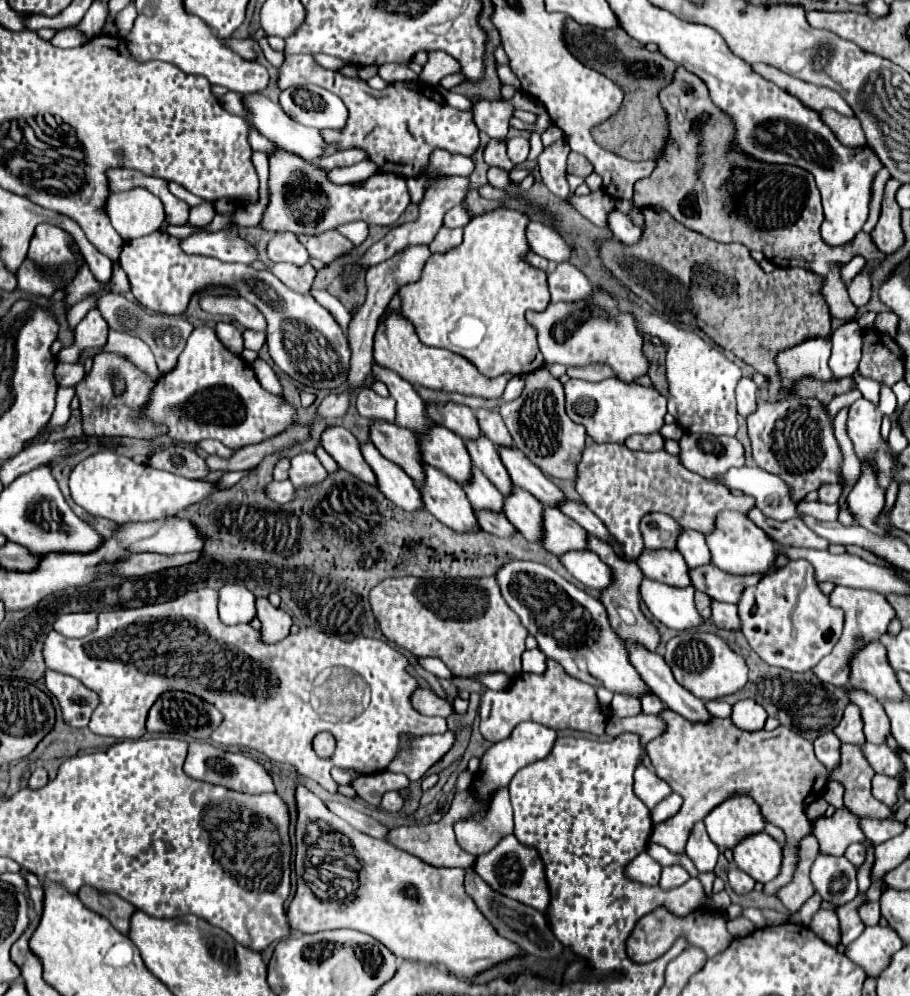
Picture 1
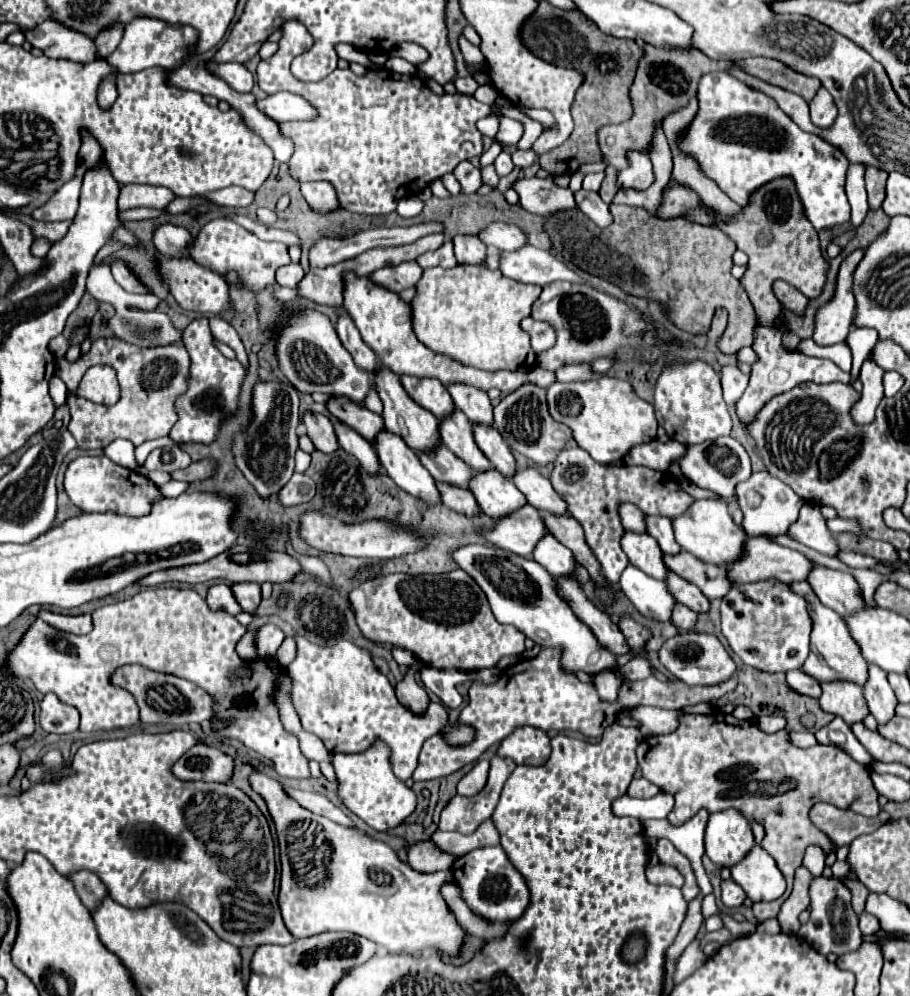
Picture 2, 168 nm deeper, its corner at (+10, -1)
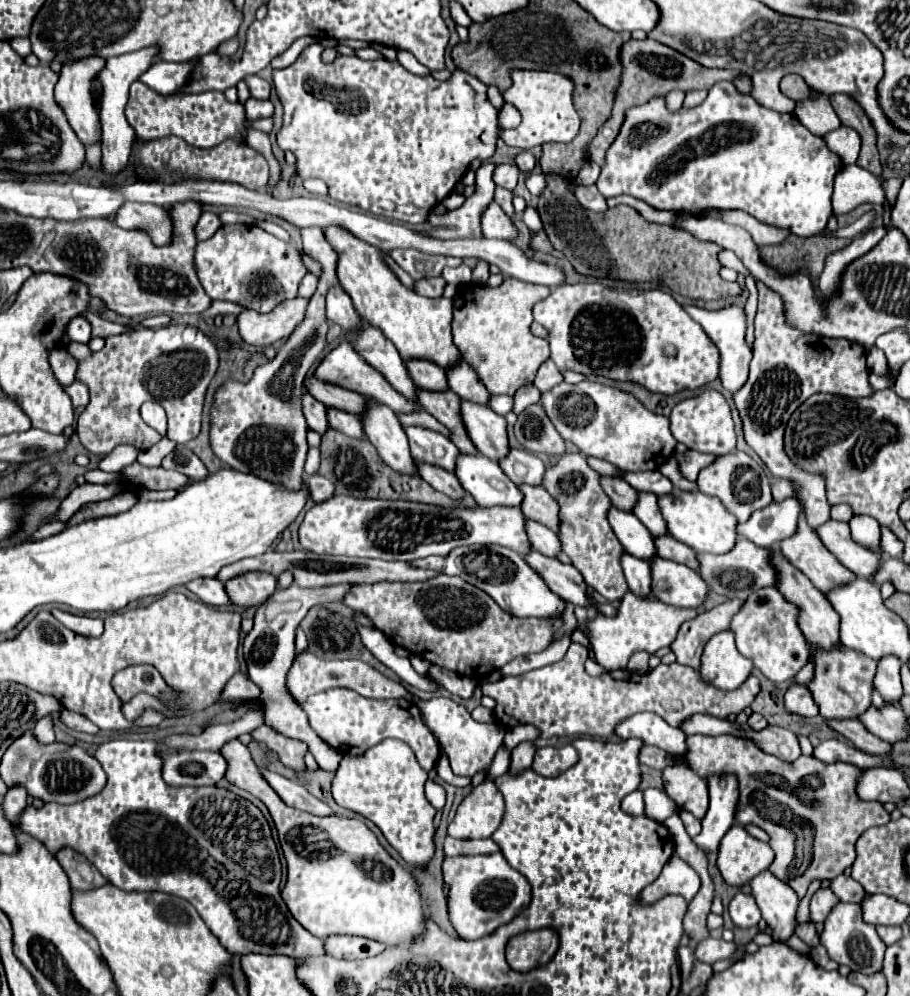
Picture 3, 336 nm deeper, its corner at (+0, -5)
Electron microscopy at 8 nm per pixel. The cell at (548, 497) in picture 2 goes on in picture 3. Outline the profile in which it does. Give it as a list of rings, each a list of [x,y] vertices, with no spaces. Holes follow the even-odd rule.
[[[510,449],[508,457],[500,461],[500,467],[516,485],[542,485],[546,473],[542,459],[524,449]]]

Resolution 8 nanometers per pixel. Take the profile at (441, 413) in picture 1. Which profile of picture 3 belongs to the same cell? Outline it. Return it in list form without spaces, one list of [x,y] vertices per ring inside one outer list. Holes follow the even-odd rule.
[[[408,361],[408,373],[412,381],[422,389],[422,391],[436,391],[442,393],[448,387],[448,377],[444,369],[436,369],[436,365],[428,365],[428,361]]]

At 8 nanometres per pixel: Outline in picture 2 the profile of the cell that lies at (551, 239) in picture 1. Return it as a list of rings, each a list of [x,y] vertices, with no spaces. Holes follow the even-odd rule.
[[[490,223],[486,229],[482,229],[482,233],[478,233],[480,241],[488,247],[496,247],[500,251],[514,251],[522,245],[526,245],[526,235],[520,227],[510,225],[510,223]]]

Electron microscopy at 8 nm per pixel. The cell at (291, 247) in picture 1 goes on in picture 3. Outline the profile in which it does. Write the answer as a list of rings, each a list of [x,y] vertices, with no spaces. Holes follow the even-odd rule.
[[[222,225],[214,237],[200,241],[196,245],[196,269],[212,299],[240,303],[260,313],[268,313],[280,301],[296,297],[298,283],[308,273],[298,249],[256,225]]]

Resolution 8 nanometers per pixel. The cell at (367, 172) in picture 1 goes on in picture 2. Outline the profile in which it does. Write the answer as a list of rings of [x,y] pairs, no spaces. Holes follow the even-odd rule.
[[[322,181],[320,183],[302,183],[300,189],[302,189],[302,195],[306,197],[306,201],[310,203],[310,207],[318,209],[320,213],[328,213],[328,211],[334,211],[340,207],[330,183],[328,185]]]

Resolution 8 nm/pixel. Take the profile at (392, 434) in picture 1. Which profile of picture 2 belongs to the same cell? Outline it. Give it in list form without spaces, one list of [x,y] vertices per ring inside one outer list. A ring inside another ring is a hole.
[[[330,395],[326,409],[342,423],[346,423],[348,427],[356,429],[364,439],[372,441],[380,431],[382,431],[382,417],[368,411],[366,407],[358,405],[356,401],[342,397],[342,395]]]

